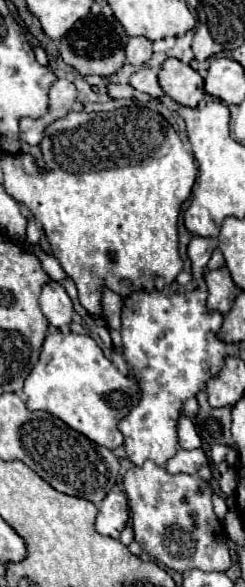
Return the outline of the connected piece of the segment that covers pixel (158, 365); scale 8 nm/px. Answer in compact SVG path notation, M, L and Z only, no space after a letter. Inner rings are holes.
M201 285L191 293L141 291L127 297L121 311L121 341L123 357L129 363L129 377L139 377L141 399L129 417L119 423L125 437L125 451L133 465L155 461L165 465L177 453L175 423L181 413L181 403L193 397L207 379L221 371L225 343L215 339L223 315L205 309L207 291Z

